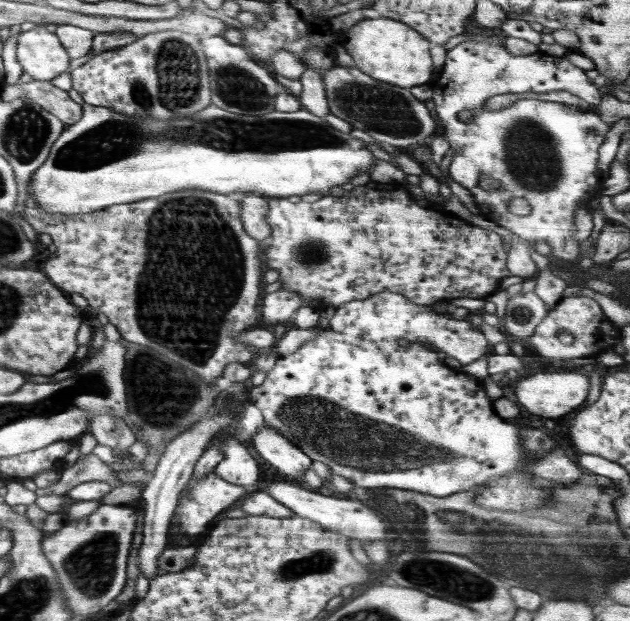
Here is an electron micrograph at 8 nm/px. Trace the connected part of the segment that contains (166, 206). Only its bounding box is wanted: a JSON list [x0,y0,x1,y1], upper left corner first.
[23,189,263,384]

